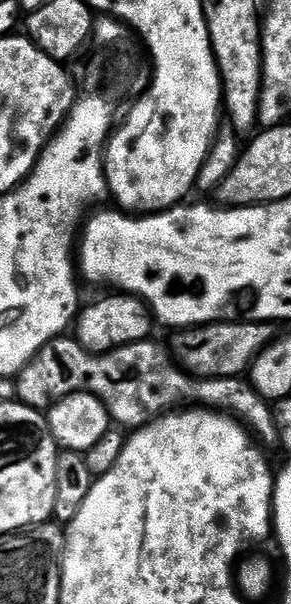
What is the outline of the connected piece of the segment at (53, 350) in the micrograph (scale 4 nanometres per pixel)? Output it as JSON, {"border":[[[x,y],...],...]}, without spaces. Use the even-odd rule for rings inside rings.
{"border":[[[59,338],[50,340],[34,356],[34,359],[22,367],[16,377],[16,396],[21,403],[30,408],[49,410],[56,402],[65,396],[77,392],[91,392],[98,401],[110,412],[110,419],[115,425],[126,430],[141,428],[151,418],[181,405],[183,402],[199,402],[204,406],[211,406],[227,414],[233,414],[243,425],[249,426],[259,437],[275,437],[274,419],[270,413],[271,405],[263,400],[262,395],[255,390],[254,385],[242,378],[220,378],[219,380],[200,380],[191,378],[183,372],[165,351],[162,352],[150,340],[142,340],[138,344],[129,344],[111,352],[93,353],[79,346],[77,339]]]}

